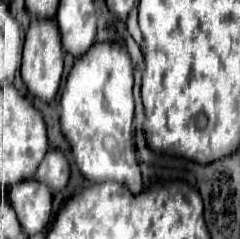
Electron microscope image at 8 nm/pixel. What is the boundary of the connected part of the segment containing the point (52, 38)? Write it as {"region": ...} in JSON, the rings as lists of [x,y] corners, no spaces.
{"region":[[[32,19],[26,31],[20,71],[24,85],[36,99],[50,103],[56,97],[62,81],[62,57],[64,51],[60,47],[60,31],[56,31],[56,23],[52,19]]]}

